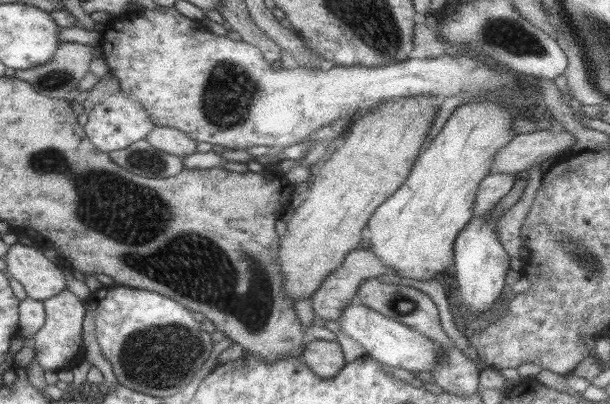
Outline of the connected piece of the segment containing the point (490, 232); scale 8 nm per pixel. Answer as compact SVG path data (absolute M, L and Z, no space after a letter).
M492 214L474 216L471 221L457 234L453 251L455 254L453 269L456 280L456 299L462 303L471 313L481 315L485 310L490 310L497 298L500 298L502 288L506 286L504 279L506 272L510 270L510 256L498 239L496 231L497 218Z

